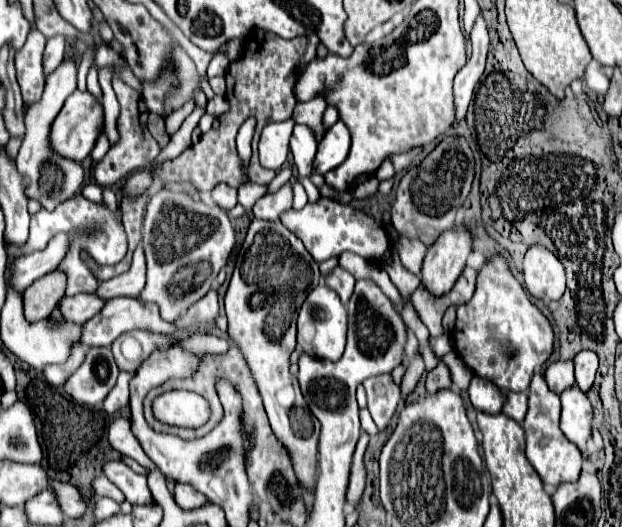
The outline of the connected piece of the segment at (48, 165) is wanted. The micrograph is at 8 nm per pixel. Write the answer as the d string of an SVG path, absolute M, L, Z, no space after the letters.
M66 56L64 62L52 74L46 76L46 88L44 88L42 102L38 102L38 106L30 106L30 110L26 112L26 120L24 120L26 138L20 146L20 152L16 158L16 168L24 178L28 178L28 184L24 188L24 194L28 196L28 200L38 200L42 204L42 208L46 208L46 210L54 210L58 204L62 204L64 200L78 194L84 184L82 164L56 154L50 146L50 126L52 126L54 118L58 116L58 112L62 110L66 98L76 90L76 70L78 70L76 58Z

